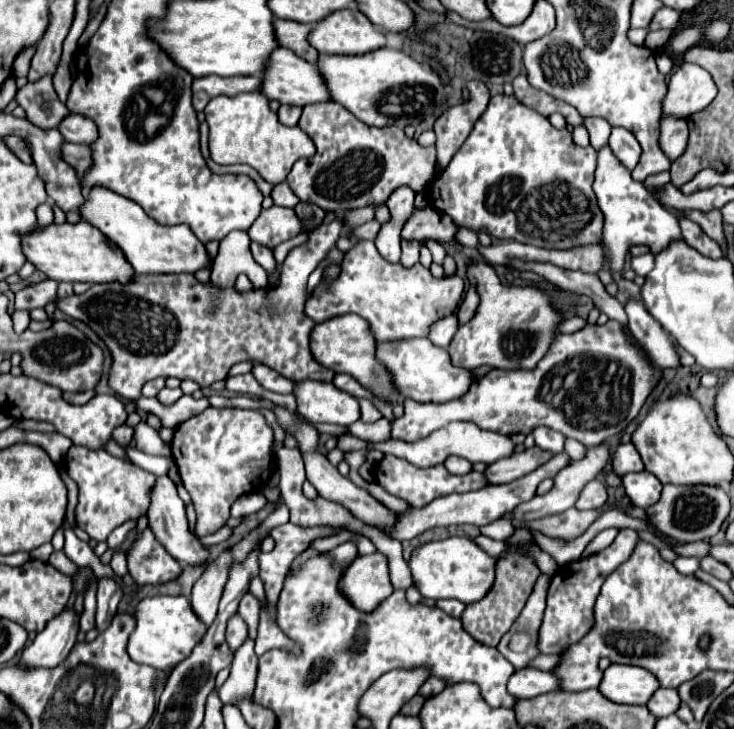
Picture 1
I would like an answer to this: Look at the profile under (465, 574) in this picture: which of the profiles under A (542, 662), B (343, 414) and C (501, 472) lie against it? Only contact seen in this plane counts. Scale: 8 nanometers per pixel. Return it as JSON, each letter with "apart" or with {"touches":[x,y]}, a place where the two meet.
{"A":"apart","B":"apart","C":"apart"}

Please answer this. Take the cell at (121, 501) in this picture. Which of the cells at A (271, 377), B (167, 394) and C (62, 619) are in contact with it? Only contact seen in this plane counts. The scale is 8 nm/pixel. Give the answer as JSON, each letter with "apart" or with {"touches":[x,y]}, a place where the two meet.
{"A":"apart","B":"apart","C":"apart"}

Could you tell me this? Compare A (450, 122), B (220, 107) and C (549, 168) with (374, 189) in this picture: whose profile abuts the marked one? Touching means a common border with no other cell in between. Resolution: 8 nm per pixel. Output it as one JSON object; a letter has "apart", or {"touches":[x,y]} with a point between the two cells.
{"A":{"touches":[435,153]},"B":{"touches":[304,157]},"C":{"touches":[430,181]}}

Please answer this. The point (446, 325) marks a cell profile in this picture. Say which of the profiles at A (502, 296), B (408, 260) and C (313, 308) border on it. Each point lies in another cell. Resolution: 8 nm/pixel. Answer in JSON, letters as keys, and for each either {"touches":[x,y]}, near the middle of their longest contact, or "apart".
{"A":{"touches":[453,336]},"B":"apart","C":{"touches":[437,320]}}

